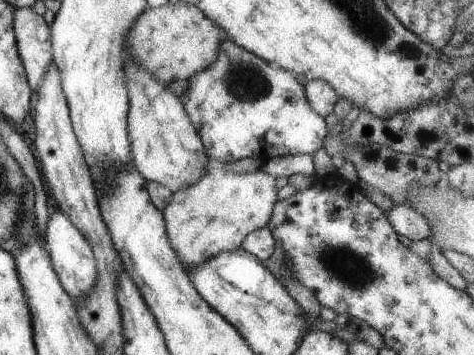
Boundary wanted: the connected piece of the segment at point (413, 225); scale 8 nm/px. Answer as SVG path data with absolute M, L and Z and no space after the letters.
M393 205L384 214L398 235L409 238L412 242L429 238L431 229L427 219L412 209L409 205Z

